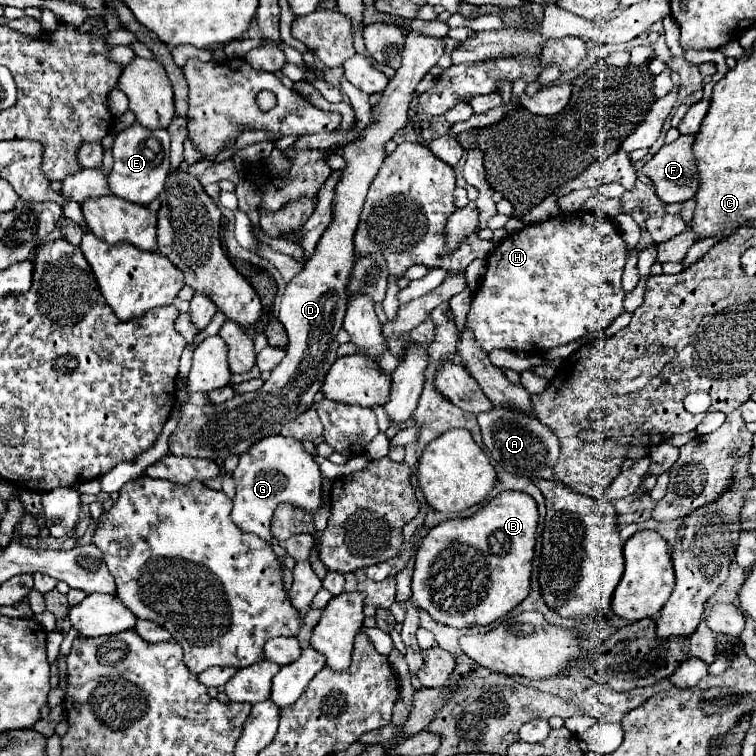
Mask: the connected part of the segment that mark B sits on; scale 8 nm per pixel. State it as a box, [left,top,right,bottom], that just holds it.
[411,491,537,627]

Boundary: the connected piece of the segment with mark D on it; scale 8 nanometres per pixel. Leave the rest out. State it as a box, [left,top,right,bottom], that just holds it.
[169,33,443,459]

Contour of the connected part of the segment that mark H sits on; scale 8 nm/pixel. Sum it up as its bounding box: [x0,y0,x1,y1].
[467,211,631,353]

